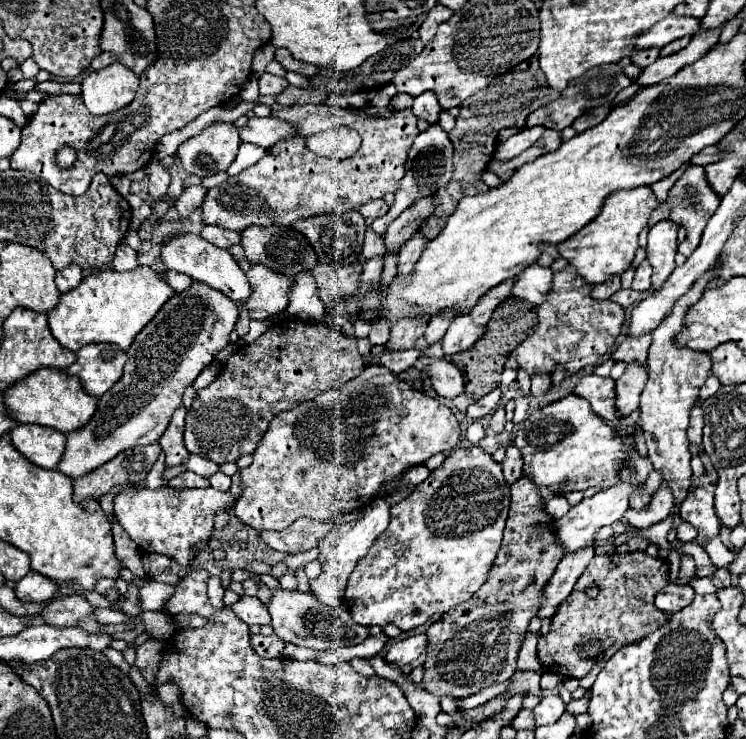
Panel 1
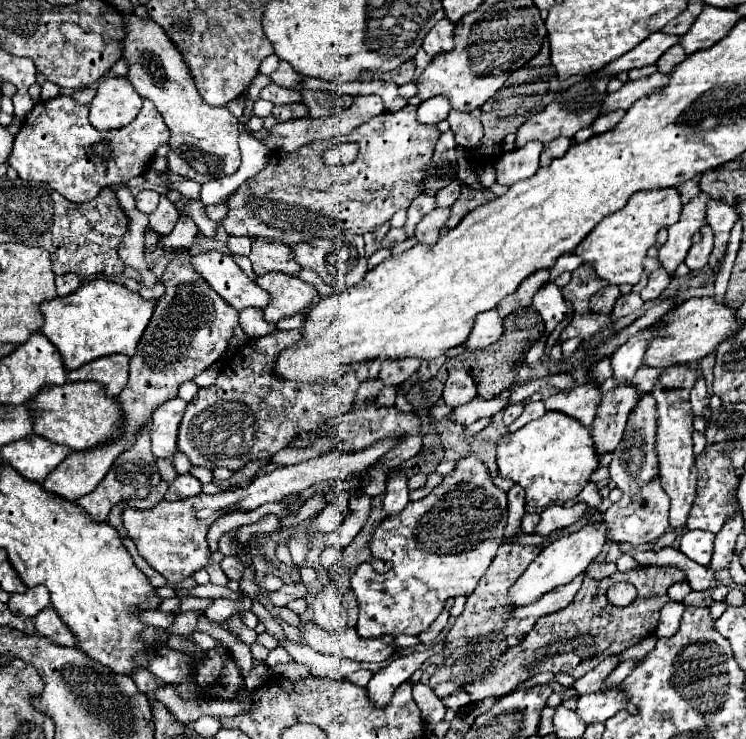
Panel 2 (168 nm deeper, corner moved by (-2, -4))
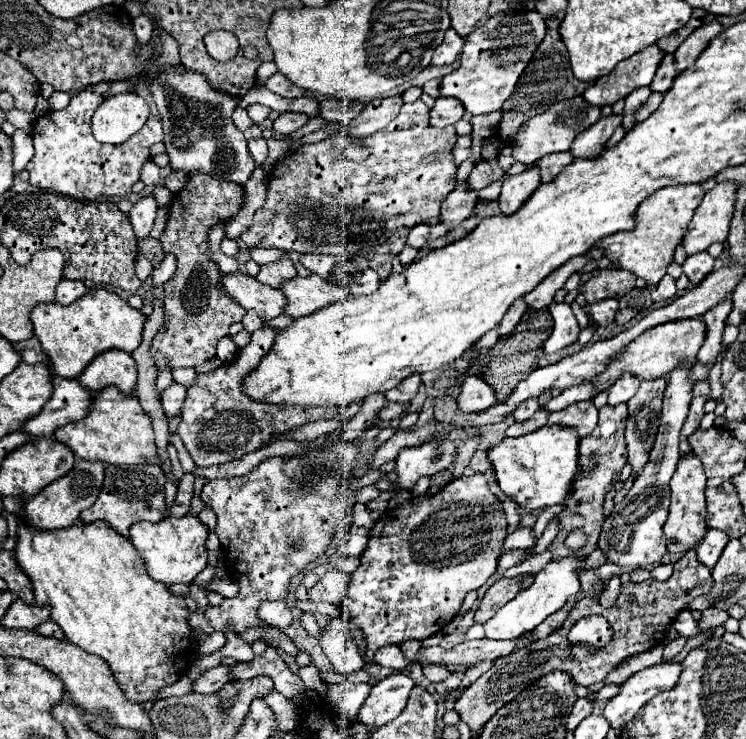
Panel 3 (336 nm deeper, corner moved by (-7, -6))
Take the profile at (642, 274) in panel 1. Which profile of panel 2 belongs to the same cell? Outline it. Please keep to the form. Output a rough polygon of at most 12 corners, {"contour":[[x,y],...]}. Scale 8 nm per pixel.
{"contour":[[664,268],[650,274],[640,292],[646,302],[660,298],[672,276]]}

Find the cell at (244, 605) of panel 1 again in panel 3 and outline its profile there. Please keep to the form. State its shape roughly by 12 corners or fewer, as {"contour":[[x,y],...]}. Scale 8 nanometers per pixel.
{"contour":[[263,600],[257,614],[267,626],[291,624],[291,608],[281,600]]}

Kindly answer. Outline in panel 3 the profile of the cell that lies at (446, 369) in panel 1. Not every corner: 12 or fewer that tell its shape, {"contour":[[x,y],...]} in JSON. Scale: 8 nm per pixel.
{"contour":[[467,374],[459,386],[457,406],[481,412],[495,404],[493,388]]}

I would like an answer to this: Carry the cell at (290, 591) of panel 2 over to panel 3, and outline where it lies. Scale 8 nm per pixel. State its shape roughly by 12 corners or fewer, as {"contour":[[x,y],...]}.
{"contour":[[337,570],[307,590],[309,602],[341,604],[347,576]]}

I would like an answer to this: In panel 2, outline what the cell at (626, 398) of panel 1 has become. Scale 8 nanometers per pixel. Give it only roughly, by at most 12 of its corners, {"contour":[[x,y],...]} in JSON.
{"contour":[[634,386],[602,396],[590,426],[596,454],[614,452],[638,402]]}

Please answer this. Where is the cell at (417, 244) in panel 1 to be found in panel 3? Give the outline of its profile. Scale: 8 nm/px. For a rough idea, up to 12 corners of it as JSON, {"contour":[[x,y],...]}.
{"contour":[[465,182],[441,204],[439,224],[459,226],[477,202]]}

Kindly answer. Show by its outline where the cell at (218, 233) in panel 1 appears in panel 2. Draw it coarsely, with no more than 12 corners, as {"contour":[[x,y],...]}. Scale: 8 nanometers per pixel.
{"contour":[[228,238],[232,254],[248,256],[252,248],[252,238]]}

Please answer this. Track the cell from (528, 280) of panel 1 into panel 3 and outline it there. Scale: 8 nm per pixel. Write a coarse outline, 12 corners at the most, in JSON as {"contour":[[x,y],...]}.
{"contour":[[551,302],[545,354],[573,344],[581,332],[569,304]]}

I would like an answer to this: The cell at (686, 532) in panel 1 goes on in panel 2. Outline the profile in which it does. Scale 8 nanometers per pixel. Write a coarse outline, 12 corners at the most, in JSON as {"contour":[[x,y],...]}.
{"contour":[[688,530],[680,552],[700,566],[712,558],[714,534]]}

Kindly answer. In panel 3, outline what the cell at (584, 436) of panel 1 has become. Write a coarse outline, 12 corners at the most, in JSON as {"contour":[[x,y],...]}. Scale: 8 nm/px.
{"contour":[[543,426],[489,450],[501,492],[563,504],[579,472],[575,428]]}

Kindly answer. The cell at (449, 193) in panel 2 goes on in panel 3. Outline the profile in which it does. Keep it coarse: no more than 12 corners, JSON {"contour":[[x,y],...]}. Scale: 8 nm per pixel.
{"contour":[[481,160],[467,178],[469,190],[501,180],[505,172],[495,160]]}

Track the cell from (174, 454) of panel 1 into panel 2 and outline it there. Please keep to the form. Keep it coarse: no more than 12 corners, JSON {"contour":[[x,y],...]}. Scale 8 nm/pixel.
{"contour":[[172,398],[152,414],[152,454],[172,458],[186,402]]}

